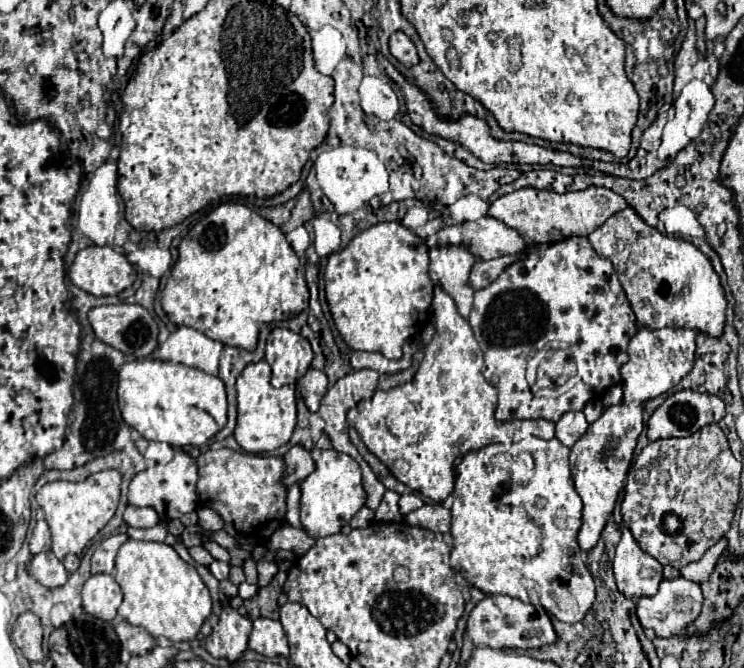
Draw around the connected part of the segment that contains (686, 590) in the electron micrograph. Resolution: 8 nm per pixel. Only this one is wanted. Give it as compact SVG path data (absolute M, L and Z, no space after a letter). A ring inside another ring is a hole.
M671 564L665 566L663 572L665 578L673 578L673 580L663 580L659 584L657 594L653 596L641 596L637 600L637 618L643 624L643 628L651 628L657 636L661 638L669 638L675 634L681 634L701 612L701 604L703 604L703 596L701 596L701 588L695 582L689 582L685 578L679 576L679 570ZM679 576L679 578L677 578Z

